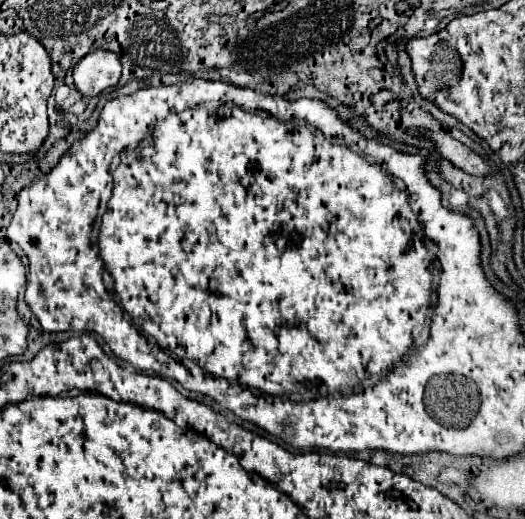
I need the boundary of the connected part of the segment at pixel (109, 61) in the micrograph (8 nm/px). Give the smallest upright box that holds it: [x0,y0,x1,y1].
[74,49,122,97]

